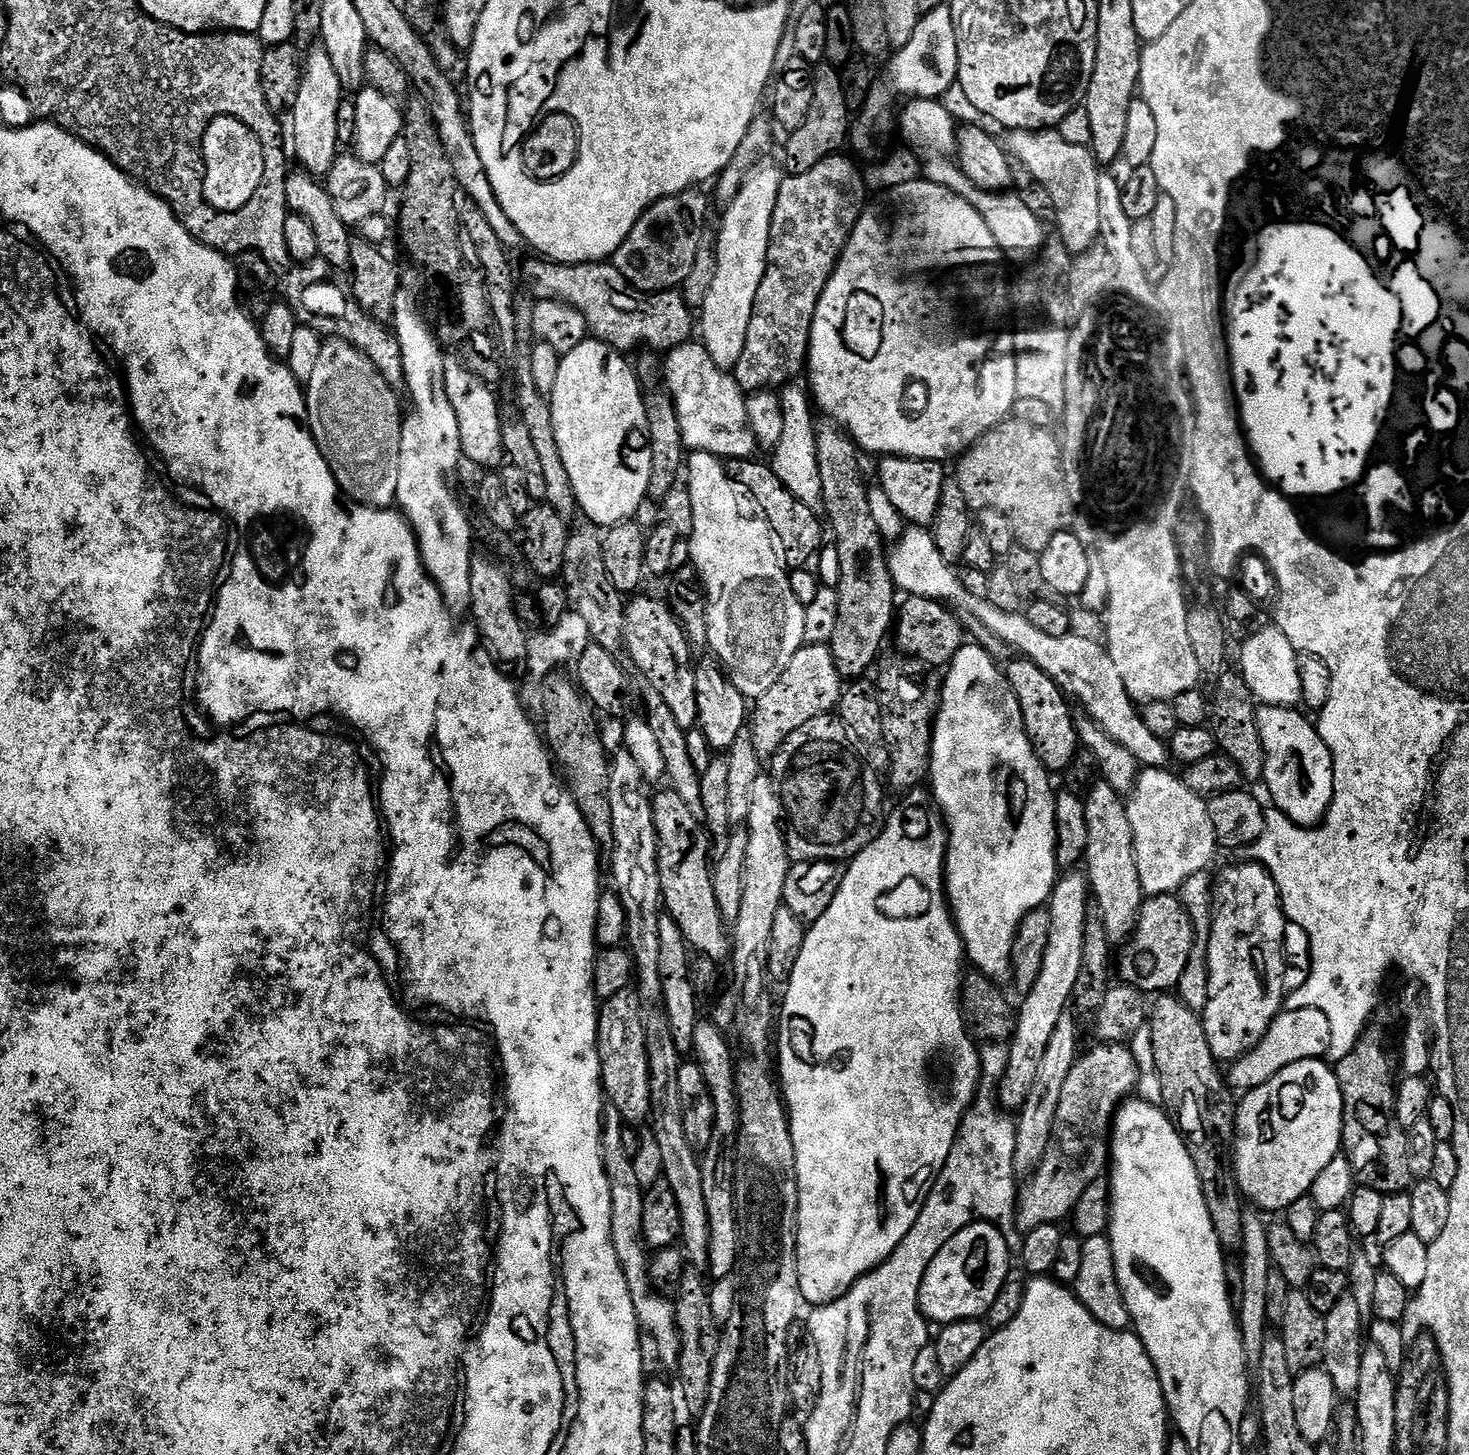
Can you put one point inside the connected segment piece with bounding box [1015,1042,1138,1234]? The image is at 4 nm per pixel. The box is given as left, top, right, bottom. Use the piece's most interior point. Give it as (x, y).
(1078, 1153)

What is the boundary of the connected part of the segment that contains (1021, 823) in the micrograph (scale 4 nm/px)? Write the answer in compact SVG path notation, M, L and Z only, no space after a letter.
M979 642L965 643L963 648L954 654L951 664L947 665L942 676L940 687L940 708L936 711L936 723L932 729L932 767L930 769L931 795L946 821L948 838L948 855L946 857L946 900L950 905L952 919L960 932L960 941L964 943L966 960L975 971L983 976L1000 982L1012 970L1012 947L1018 926L1030 914L1030 910L1042 908L1052 897L1052 887L1058 879L1056 867L1056 823L1054 822L1054 787L1048 779L1050 773L1042 766L1042 762L1034 754L1030 738L1024 729L1022 710L1018 706L1018 698L1014 698L1014 690L1010 690L1010 682L997 661L981 646Z

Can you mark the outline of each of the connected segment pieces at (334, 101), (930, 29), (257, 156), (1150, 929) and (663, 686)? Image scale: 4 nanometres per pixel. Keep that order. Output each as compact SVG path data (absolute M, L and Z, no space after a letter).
M322 44L305 55L302 66L298 99L291 109L290 118L294 122L295 159L301 167L317 178L328 175L340 150L336 134L338 106L344 99L344 87L338 78L337 70Z
M949 5L923 13L910 42L894 55L890 76L895 88L906 98L939 99L957 83L957 32Z
M216 116L203 135L203 194L216 212L234 213L246 206L264 176L262 145L240 119Z
M1179 895L1147 897L1140 908L1134 935L1119 949L1119 979L1145 994L1167 993L1179 985L1197 942L1190 914L1186 914Z
M643 594L632 599L627 603L624 612L625 653L628 652L633 664L646 678L645 683L665 699L666 706L673 711L679 728L688 731L697 727L694 653L681 624L666 602L652 600Z

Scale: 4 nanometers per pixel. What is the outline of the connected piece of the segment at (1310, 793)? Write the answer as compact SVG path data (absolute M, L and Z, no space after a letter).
M1265 704L1257 707L1258 730L1262 734L1262 746L1266 750L1266 766L1264 767L1263 783L1268 784L1268 792L1272 795L1271 803L1280 811L1286 813L1296 824L1303 828L1319 825L1328 812L1334 798L1334 770L1332 769L1332 755L1322 742L1320 729L1315 723L1307 720L1309 717L1295 707L1279 708Z

